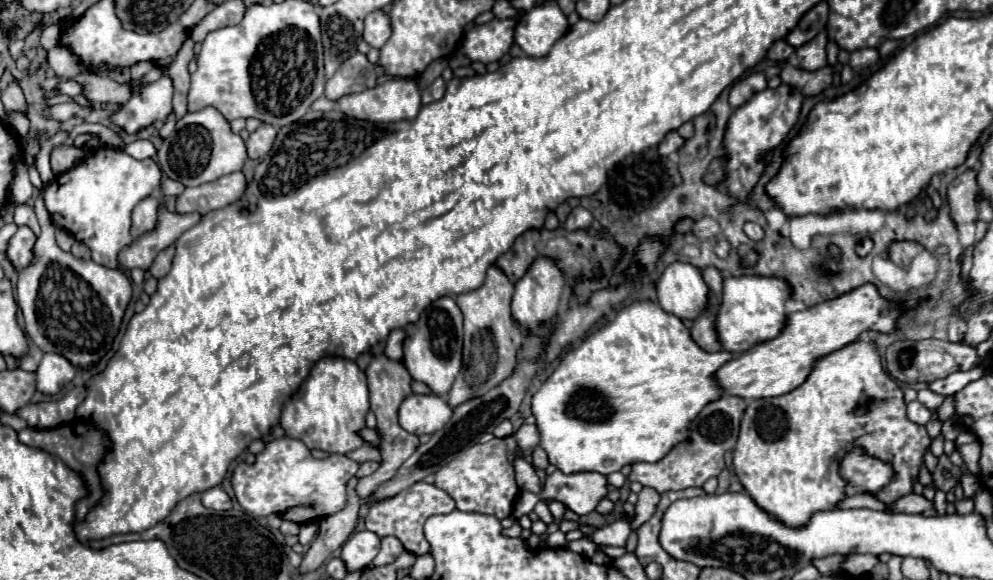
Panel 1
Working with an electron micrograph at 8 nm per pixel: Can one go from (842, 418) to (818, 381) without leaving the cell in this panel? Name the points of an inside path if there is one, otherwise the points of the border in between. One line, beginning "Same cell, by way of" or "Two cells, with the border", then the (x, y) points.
Same cell, by way of (828, 390)

